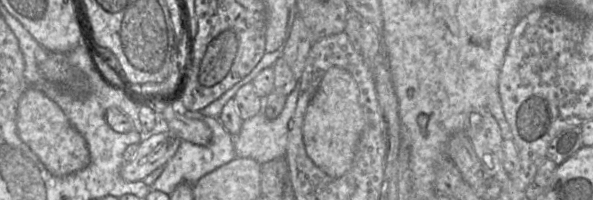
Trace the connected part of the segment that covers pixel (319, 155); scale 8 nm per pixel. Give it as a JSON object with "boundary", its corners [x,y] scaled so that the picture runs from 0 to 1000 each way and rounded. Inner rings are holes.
{"boundary":[[[560,335],[550,355],[516,545],[509,630],[516,765],[536,840],[562,890],[578,880],[590,845],[617,630],[604,485],[604,430],[594,375],[577,340]]]}

